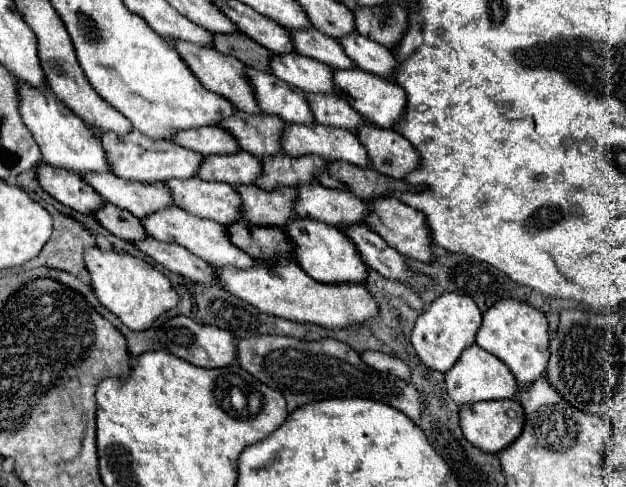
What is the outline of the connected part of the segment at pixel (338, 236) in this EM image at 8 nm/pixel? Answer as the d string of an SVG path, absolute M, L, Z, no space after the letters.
M294 219L294 223L286 229L292 245L296 247L296 263L316 281L326 285L342 285L342 283L358 283L364 285L368 279L368 265L364 265L354 243L334 227L328 227L310 219Z

